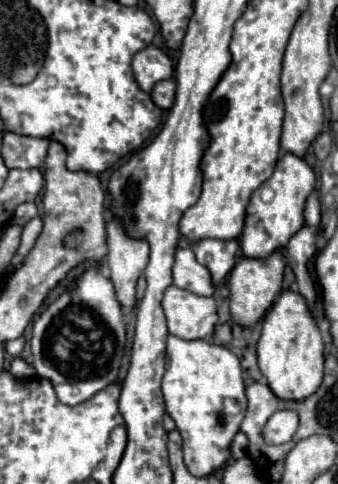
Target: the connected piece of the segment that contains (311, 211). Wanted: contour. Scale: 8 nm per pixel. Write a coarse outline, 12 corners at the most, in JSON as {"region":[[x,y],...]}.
{"region":[[311,193],[305,205],[305,225],[319,227],[319,199]]}

